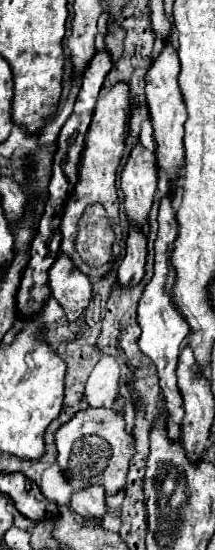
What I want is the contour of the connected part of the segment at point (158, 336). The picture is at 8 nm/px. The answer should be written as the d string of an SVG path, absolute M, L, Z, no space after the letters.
M166 196L160 204L160 214L158 214L158 236L154 242L154 250L156 250L156 258L154 258L154 276L152 280L146 284L142 298L138 302L138 326L142 330L140 334L140 350L156 364L158 368L158 378L160 378L160 388L162 388L162 396L166 400L166 432L170 436L172 442L180 442L180 428L182 428L182 418L184 418L184 408L182 408L182 396L180 390L176 386L176 366L178 366L178 356L180 356L180 348L184 338L190 332L190 326L186 324L186 320L182 320L180 312L174 310L172 304L172 284L176 280L176 274L172 274L172 266L170 266L170 256L172 256L172 244L178 236L178 226L176 226L176 212L172 208L172 198Z

